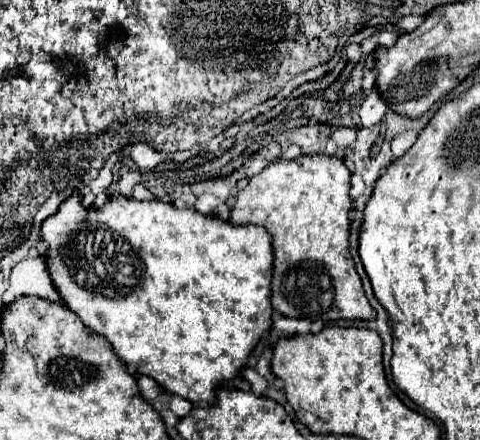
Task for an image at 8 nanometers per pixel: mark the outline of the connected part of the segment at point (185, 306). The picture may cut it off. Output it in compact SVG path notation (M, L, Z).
M78 190L68 196L56 214L48 216L40 228L40 240L46 246L46 266L48 274L60 294L60 300L68 310L74 310L82 324L90 328L94 334L104 336L112 346L116 356L126 364L136 366L136 374L146 374L156 380L166 392L178 394L190 402L214 402L214 390L224 382L238 376L238 372L246 366L246 358L260 340L260 336L272 324L272 306L270 306L270 274L272 274L272 246L270 234L262 226L234 226L226 220L198 214L194 208L178 210L172 204L164 204L158 200L134 200L128 196L108 198L102 208L84 206Z

